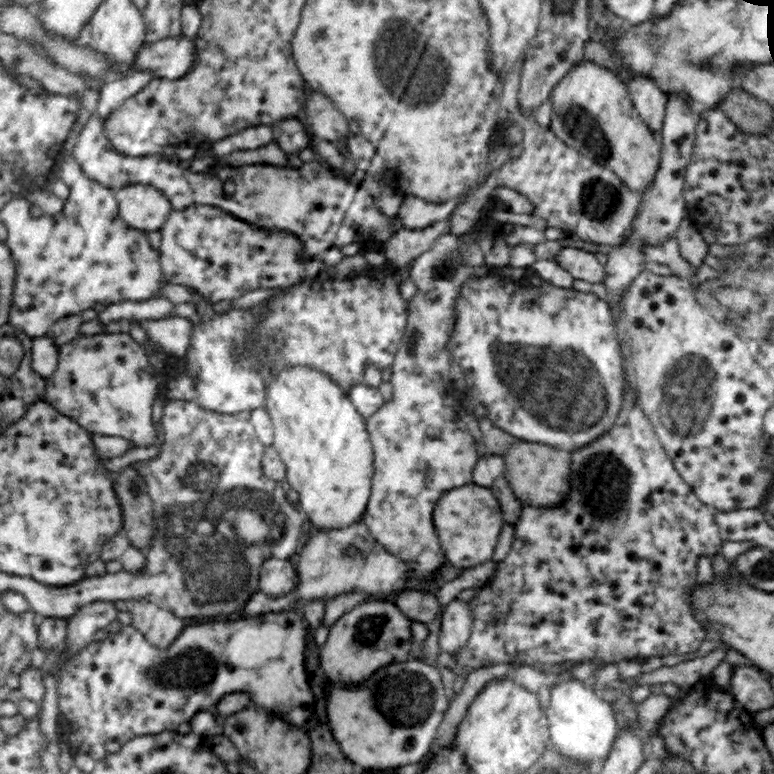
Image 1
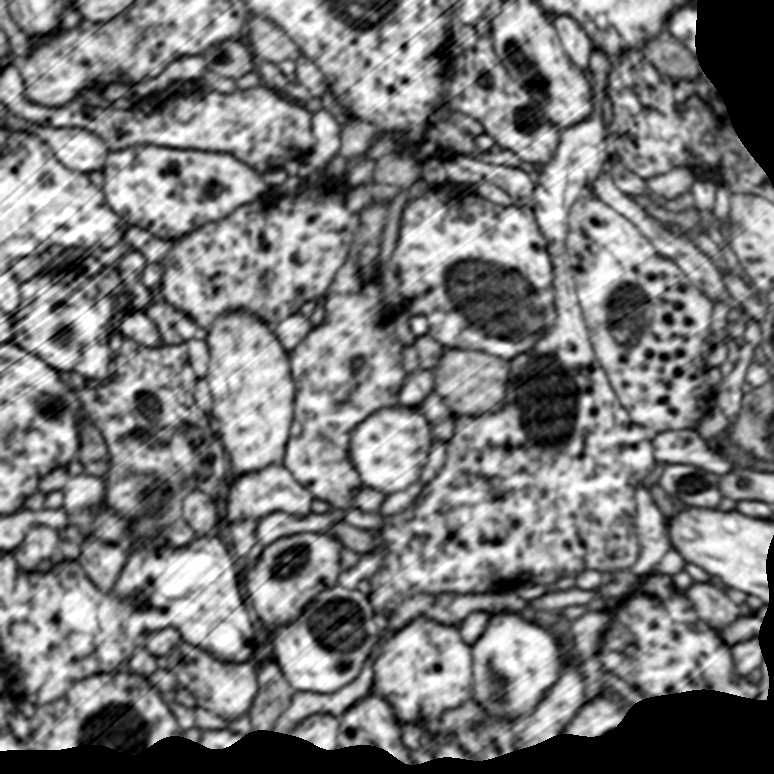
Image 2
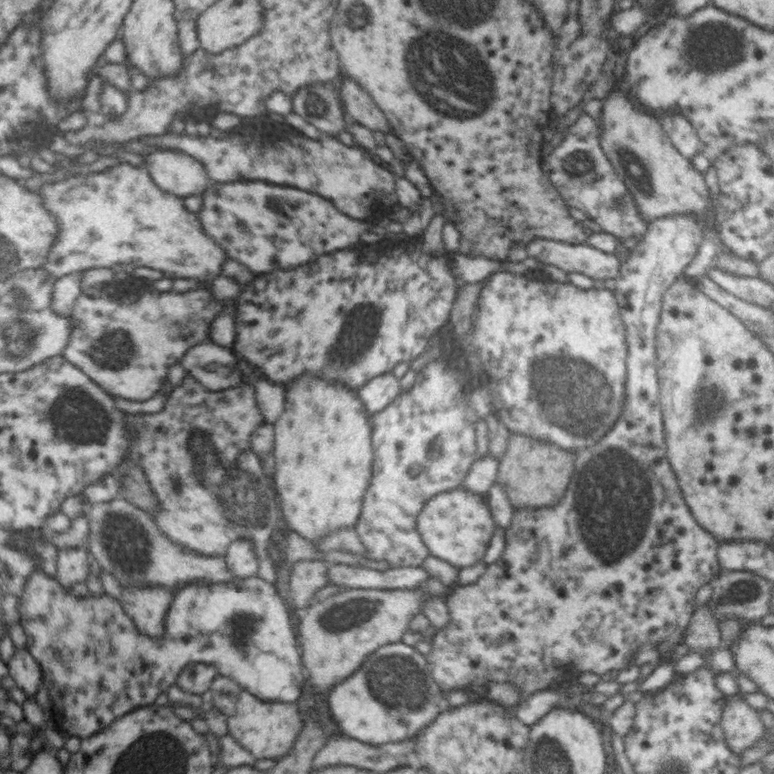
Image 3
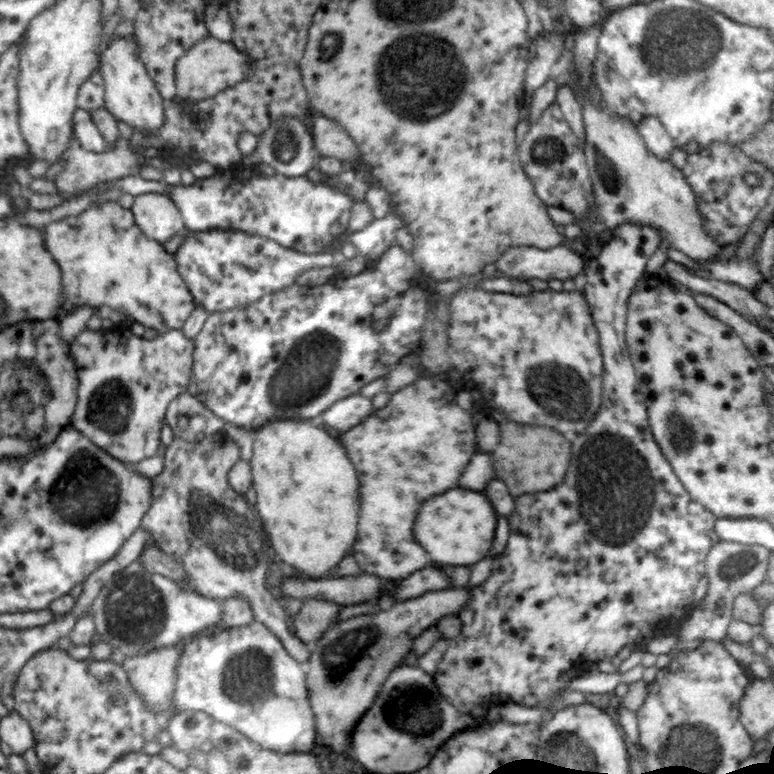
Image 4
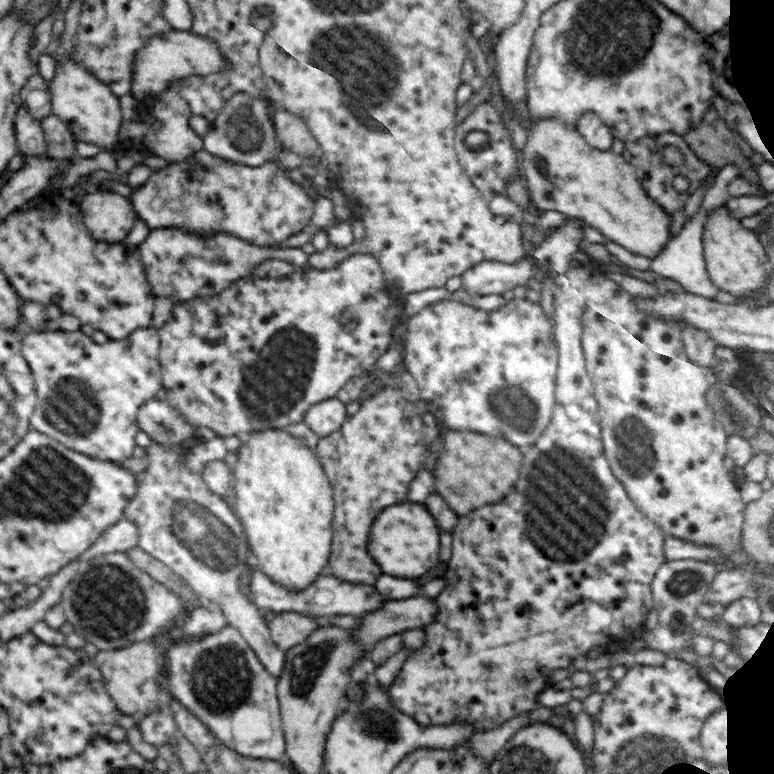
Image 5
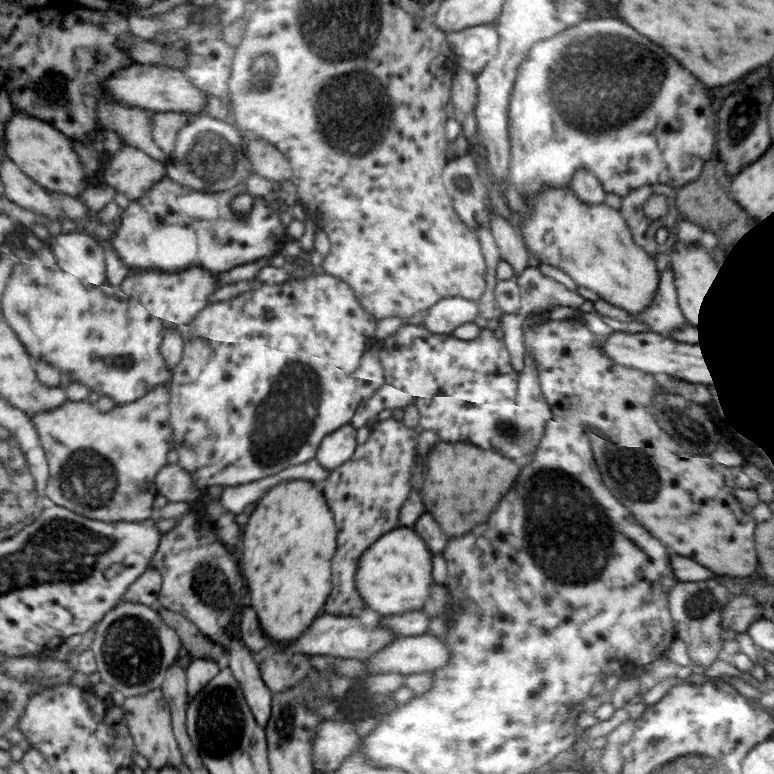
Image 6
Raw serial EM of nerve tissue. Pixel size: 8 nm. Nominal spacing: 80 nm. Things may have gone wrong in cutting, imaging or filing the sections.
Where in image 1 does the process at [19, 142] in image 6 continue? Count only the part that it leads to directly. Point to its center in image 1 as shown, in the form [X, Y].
[118, 31]

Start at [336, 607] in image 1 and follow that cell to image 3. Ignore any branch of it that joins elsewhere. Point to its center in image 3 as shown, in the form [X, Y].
[344, 575]

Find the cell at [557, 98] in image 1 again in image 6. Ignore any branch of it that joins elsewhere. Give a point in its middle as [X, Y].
[593, 245]

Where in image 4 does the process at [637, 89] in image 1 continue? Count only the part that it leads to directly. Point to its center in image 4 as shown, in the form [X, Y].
[654, 132]

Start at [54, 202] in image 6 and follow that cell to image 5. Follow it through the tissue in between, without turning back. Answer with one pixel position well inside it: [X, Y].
[61, 145]

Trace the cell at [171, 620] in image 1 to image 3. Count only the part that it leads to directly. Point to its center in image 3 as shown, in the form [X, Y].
[147, 608]

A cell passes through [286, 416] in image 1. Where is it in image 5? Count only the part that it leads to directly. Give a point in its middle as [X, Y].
[284, 498]

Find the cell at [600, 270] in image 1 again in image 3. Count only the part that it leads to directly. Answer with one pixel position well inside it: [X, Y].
[584, 258]

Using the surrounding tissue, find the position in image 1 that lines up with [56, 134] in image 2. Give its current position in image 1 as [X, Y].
[126, 190]

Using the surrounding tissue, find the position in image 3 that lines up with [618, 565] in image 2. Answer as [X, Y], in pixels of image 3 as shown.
[663, 663]

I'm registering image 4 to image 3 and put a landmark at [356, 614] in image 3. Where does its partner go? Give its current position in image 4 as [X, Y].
[361, 638]

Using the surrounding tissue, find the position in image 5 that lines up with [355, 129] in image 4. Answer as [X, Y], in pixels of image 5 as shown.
[315, 125]

